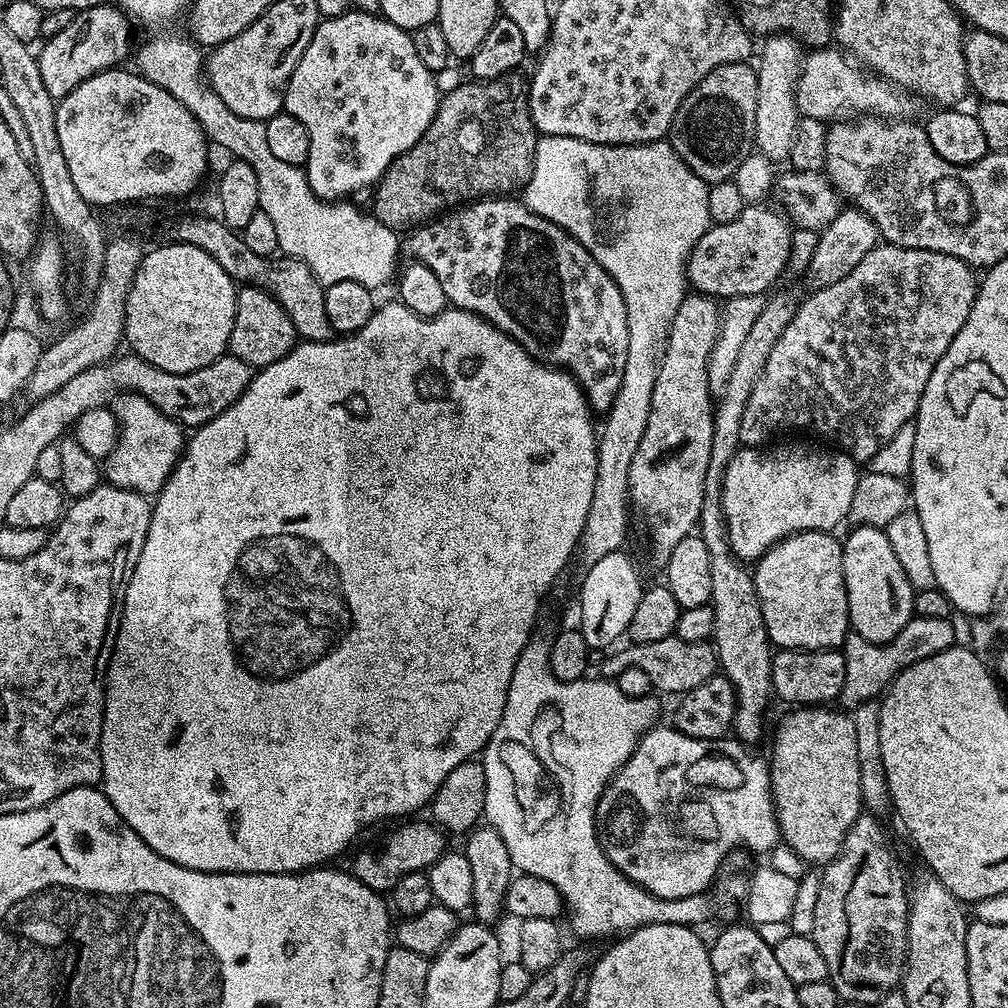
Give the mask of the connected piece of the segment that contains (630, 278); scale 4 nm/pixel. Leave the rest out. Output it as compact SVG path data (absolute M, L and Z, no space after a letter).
M540 136L536 141L536 157L534 158L534 170L530 182L522 189L523 203L534 214L538 214L547 220L553 220L557 226L564 228L585 250L588 251L614 278L618 290L624 299L626 306L626 322L628 323L628 349L626 350L626 366L622 370L622 382L618 386L618 394L614 398L611 408L603 417L604 429L598 432L596 445L596 477L594 478L594 496L590 502L590 514L586 514L586 526L582 537L582 552L588 562L596 561L611 552L619 552L625 547L624 535L628 532L628 512L630 513L630 501L628 498L628 479L630 478L630 462L634 462L634 450L638 450L638 442L642 442L642 434L646 434L646 422L650 418L652 409L652 391L656 381L658 361L662 355L662 349L668 343L668 327L672 324L672 315L678 310L678 306L684 301L686 295L685 263L688 255L700 238L709 230L712 224L710 218L710 206L708 205L709 185L702 178L698 178L678 158L671 143L657 142L654 144L595 144L585 140L577 140L569 136Z

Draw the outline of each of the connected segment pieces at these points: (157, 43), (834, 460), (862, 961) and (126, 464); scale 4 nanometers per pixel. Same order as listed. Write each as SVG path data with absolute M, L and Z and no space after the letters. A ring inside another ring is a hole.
M187 35L184 36L156 36L153 40L148 40L140 48L140 53L137 54L136 60L140 65L138 65L139 71L143 76L150 82L154 82L158 86L162 86L162 90L166 90L174 98L178 98L178 102L182 102L184 106L192 114L204 128L204 133L208 137L209 141L213 145L221 144L228 152L233 152L231 155L237 160L244 160L250 166L254 166L254 174L258 174L258 198L260 199L260 211L265 212L266 215L274 221L274 230L278 234L278 246L280 247L280 252L285 256L293 256L295 260L301 260L306 266L310 266L312 273L316 275L316 280L321 286L327 286L333 284L334 282L362 282L362 286L373 290L379 290L384 283L392 276L392 267L396 264L396 236L397 233L393 229L387 228L382 222L378 222L376 217L369 214L367 211L359 212L354 205L348 204L352 202L329 202L320 199L319 196L314 194L314 190L310 186L308 181L308 173L301 166L290 166L286 162L282 162L279 158L274 158L274 153L270 150L269 143L266 142L266 126L263 120L251 120L250 118L242 118L238 114L234 114L234 110L230 110L230 106L226 106L226 102L222 102L222 98L218 98L218 94L214 94L214 90L208 87L208 82L205 73L202 69L205 67L206 60L202 55L201 49L198 47L195 39L189 38Z
M812 444L768 447L772 446L741 447L725 466L721 482L728 545L741 562L759 560L779 540L796 532L836 530L847 521L854 486L858 486L861 477L856 472L857 461L843 450L815 448Z
M861 814L846 834L835 860L828 861L819 877L820 890L814 909L812 941L826 958L828 979L841 1001L875 1006L887 992L901 983L908 959L908 910L910 888L904 885L904 872L888 845L888 836L880 829L875 815Z
M136 392L119 393L111 401L110 409L116 416L118 439L112 453L103 461L103 479L116 488L155 497L164 489L164 483L172 477L176 463L184 454L185 429Z

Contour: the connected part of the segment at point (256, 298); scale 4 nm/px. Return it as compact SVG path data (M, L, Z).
M244 286L236 293L236 313L234 314L234 330L230 330L228 352L242 358L242 362L259 370L278 362L290 350L296 347L298 337L294 330L294 322L290 322L290 314L282 310L282 306L269 292L255 286Z

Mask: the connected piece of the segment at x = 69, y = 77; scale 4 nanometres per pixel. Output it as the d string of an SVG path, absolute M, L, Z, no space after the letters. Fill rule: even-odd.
M101 2L96 8L77 11L74 22L70 22L66 30L47 37L39 45L42 82L46 82L46 90L50 90L53 100L58 102L63 96L70 94L70 90L86 82L86 78L125 63L123 60L128 56L128 43L132 40L128 24L130 25L129 17L119 7L111 8L108 2Z

